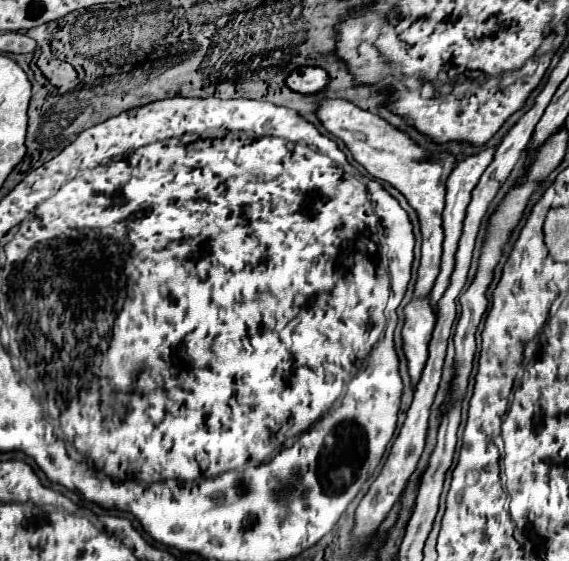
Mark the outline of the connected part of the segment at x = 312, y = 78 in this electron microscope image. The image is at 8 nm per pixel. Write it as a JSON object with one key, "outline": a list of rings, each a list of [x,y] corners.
{"outline":[[[301,67],[291,71],[285,83],[297,93],[319,93],[327,85],[327,73],[321,67]]]}

